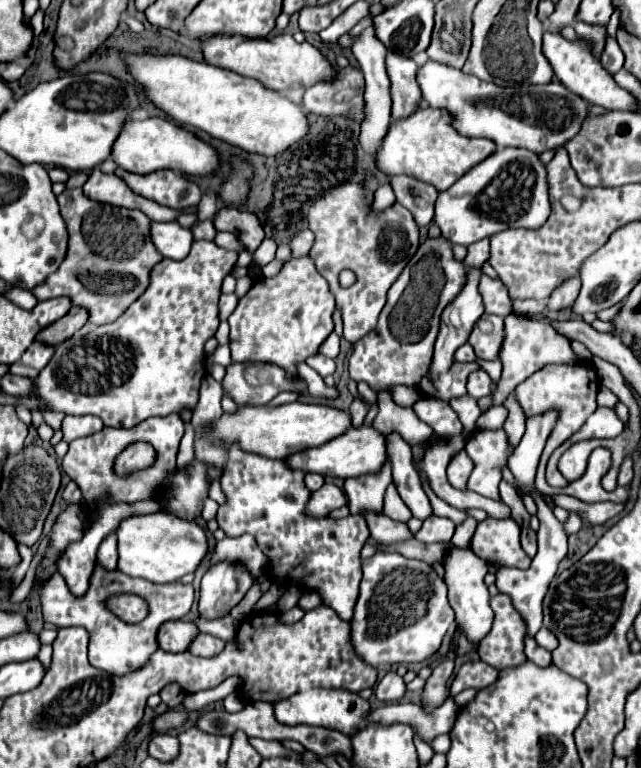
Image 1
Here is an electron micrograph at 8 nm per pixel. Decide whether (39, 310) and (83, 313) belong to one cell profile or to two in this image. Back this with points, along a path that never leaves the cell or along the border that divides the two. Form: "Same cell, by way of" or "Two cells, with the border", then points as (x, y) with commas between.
Two cells, with the border (42, 329), (50, 326), (53, 322), (59, 321), (74, 305)

